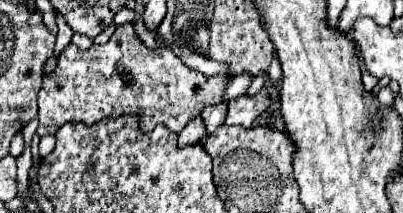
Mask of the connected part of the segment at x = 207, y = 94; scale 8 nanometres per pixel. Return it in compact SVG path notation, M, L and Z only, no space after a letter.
M132 23L116 27L114 35L106 45L92 45L88 51L80 51L76 45L68 45L66 51L58 57L56 69L44 77L42 91L38 93L38 135L54 135L64 123L80 121L84 125L94 125L104 119L118 119L122 115L136 115L138 127L144 131L152 131L158 123L168 127L174 133L180 133L184 125L200 115L200 111L208 105L222 103L222 93L228 85L226 75L204 75L198 71L188 69L168 47L148 49L142 39L134 33Z

